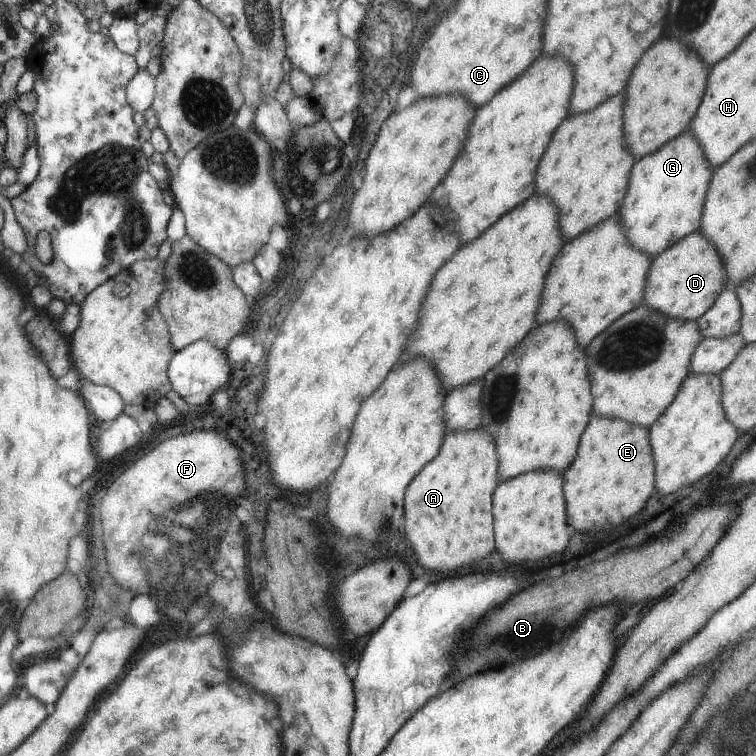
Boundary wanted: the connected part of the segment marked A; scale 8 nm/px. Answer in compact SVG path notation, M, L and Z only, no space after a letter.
M484 428L447 432L438 456L406 492L406 536L428 570L452 572L494 551L492 494L500 484L494 438Z

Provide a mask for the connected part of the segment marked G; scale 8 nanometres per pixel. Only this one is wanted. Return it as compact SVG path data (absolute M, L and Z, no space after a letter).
M684 132L680 136L675 136L660 146L660 150L644 156L644 158L638 158L629 179L627 196L624 197L618 212L619 221L623 226L628 242L633 247L648 253L654 258L662 253L663 250L669 249L681 238L686 237L687 234L698 231L703 216L703 206L705 205L715 170L716 168L708 162L700 142L692 136L692 132Z

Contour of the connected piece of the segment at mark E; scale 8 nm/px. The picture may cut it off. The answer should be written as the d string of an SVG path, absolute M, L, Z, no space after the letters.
M592 418L592 426L588 426L588 434L584 434L584 442L580 442L580 458L572 462L572 466L563 472L568 474L568 484L564 482L564 494L568 494L566 510L568 522L572 522L574 530L612 530L618 524L626 522L628 516L640 512L646 500L654 492L655 457L651 445L650 430L624 419Z

